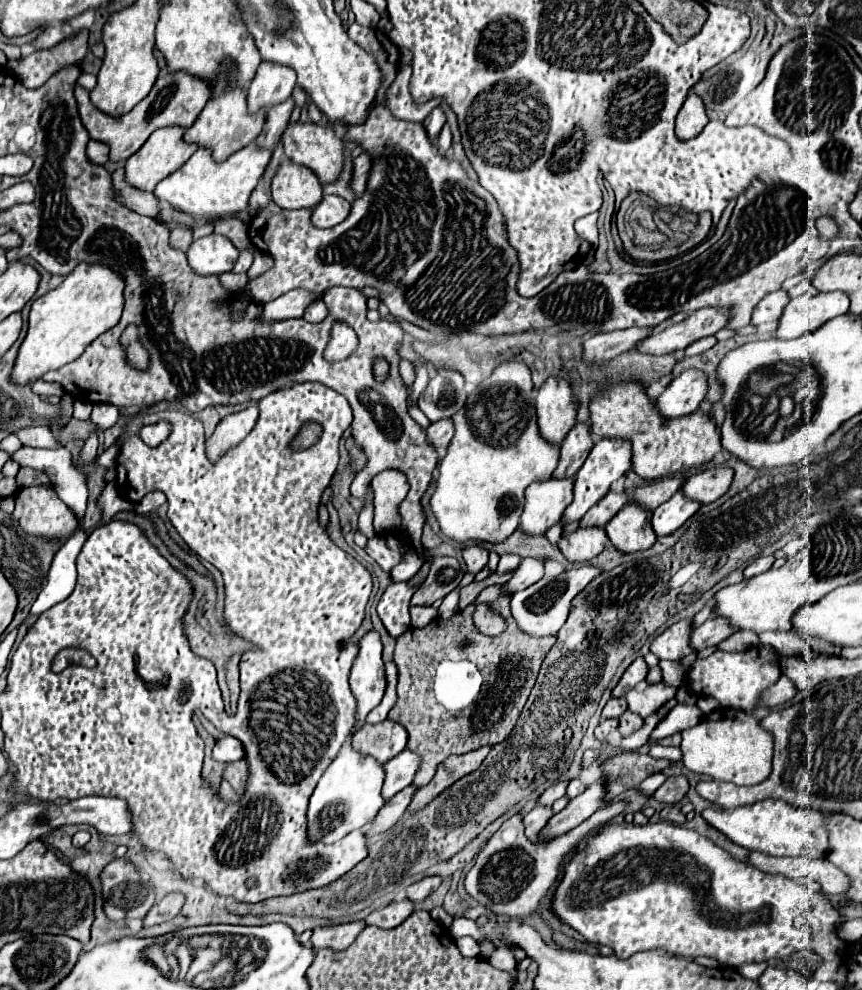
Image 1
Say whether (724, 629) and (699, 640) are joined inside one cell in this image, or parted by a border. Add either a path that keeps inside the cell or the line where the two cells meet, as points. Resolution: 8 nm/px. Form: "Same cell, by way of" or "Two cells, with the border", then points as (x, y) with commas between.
Same cell, by way of (698, 638)

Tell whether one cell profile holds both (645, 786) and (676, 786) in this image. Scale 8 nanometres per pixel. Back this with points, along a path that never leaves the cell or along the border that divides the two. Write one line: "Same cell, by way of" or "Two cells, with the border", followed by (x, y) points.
Two cells, with the border (651, 797), (652, 793), (654, 793), (654, 791), (656, 791), (658, 787), (661, 787), (666, 782), (666, 779), (668, 779), (668, 777)

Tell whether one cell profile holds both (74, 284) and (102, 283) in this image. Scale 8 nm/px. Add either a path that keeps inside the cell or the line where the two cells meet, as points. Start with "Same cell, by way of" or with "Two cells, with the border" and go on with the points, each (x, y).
Same cell, by way of (87, 279)

